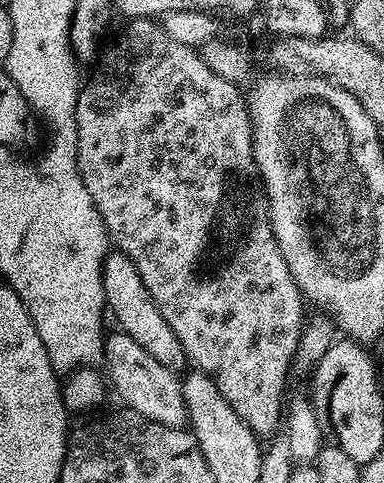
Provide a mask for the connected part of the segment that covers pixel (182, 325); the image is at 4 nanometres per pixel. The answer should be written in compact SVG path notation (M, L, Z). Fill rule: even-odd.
M132 19L125 24L126 31L122 31L114 39L114 44L103 50L97 56L96 63L99 67L90 75L90 80L81 84L78 100L76 101L76 129L78 130L78 172L84 181L84 189L88 189L88 193L92 197L92 201L96 205L96 209L100 213L102 223L106 227L106 234L109 242L113 244L117 250L122 251L132 261L132 265L136 265L136 273L140 273L140 281L144 281L144 285L148 289L148 293L152 293L152 301L156 301L156 309L160 309L160 313L164 316L164 321L168 321L168 325L172 325L172 333L176 333L176 337L180 341L180 345L184 345L184 353L187 360L197 370L203 371L205 375L216 381L216 385L220 389L220 393L228 401L228 405L232 405L232 409L236 409L238 416L253 429L254 434L259 437L270 437L280 427L280 412L284 407L284 399L282 403L282 394L286 391L286 374L290 375L292 371L292 360L297 352L297 345L300 341L302 328L304 326L304 318L302 319L302 303L304 304L304 296L298 290L294 283L292 273L288 273L288 265L284 261L284 257L280 253L280 249L276 245L276 237L270 228L270 216L266 213L266 205L264 202L263 192L260 190L260 180L258 170L254 164L254 138L250 135L250 109L248 99L245 94L240 92L239 84L229 83L223 77L218 77L216 73L212 73L212 69L202 60L201 54L195 48L188 45L180 44L175 38L170 37L166 30L163 30L163 24L154 19Z

